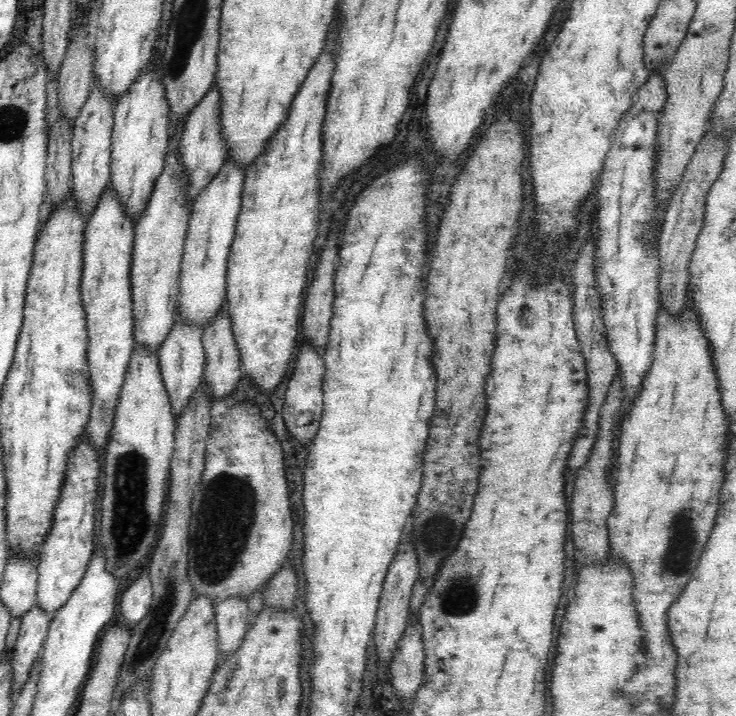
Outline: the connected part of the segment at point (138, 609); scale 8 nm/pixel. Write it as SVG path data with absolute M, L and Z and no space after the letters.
M143 570L139 577L124 590L122 600L120 600L120 612L126 620L138 623L143 620L151 608L153 586L149 571Z

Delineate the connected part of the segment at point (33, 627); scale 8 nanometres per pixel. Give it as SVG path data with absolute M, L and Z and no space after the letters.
M36 604L22 619L19 634L13 647L11 698L15 699L20 694L22 684L30 676L30 668L34 658L43 650L47 637L50 620L46 613Z

